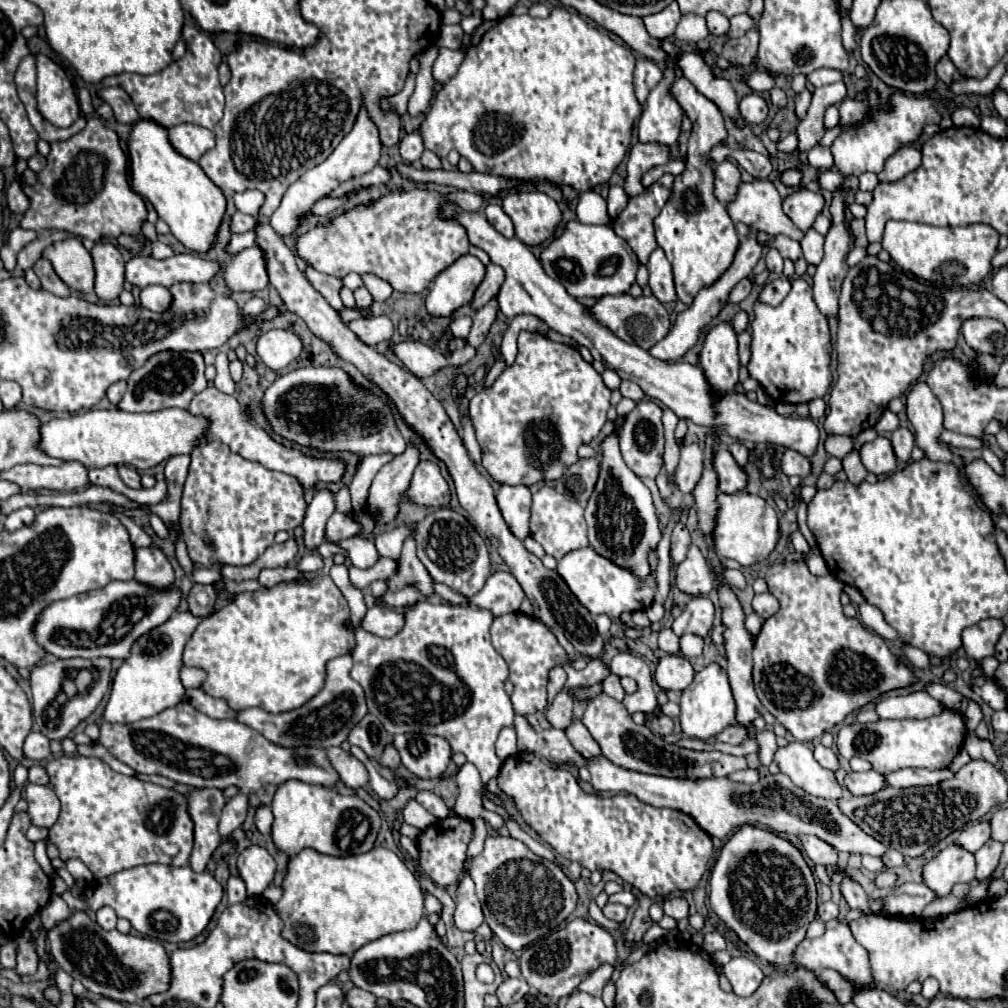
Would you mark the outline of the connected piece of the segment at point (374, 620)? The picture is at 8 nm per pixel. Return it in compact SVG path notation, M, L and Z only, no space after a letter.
M376 605L368 609L362 627L378 637L392 637L404 627L404 613L388 605Z

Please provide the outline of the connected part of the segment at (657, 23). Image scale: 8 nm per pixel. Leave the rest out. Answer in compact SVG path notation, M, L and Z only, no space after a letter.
M674 1L664 11L656 13L656 15L648 15L644 19L644 25L646 25L650 37L654 37L654 39L668 39L668 37L674 35L674 29L676 29L680 17L682 15L680 15L678 3Z

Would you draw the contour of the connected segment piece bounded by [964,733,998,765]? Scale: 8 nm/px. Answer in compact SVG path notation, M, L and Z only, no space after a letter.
M970 733L970 737L968 737L968 741L964 743L964 747L966 747L966 751L970 753L972 759L984 759L984 761L988 761L988 763L992 763L992 765L998 763L998 755L994 753L990 741L978 739L974 733Z

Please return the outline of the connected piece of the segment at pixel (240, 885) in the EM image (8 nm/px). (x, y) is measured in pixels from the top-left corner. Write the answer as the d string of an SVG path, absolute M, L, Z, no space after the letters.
M230 877L228 879L228 887L226 887L226 895L228 895L228 901L234 905L234 903L242 903L248 893L246 893L246 887L244 887L244 881L240 877Z

